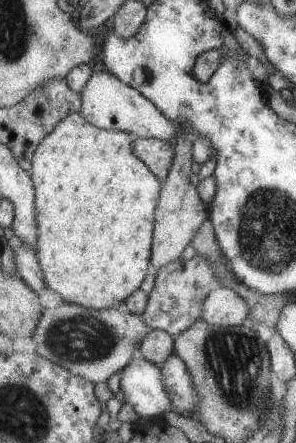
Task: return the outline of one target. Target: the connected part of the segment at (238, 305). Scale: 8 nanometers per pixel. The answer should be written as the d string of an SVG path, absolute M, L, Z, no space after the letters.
M228 287L215 289L204 306L202 319L212 326L243 326L251 319L246 299Z

